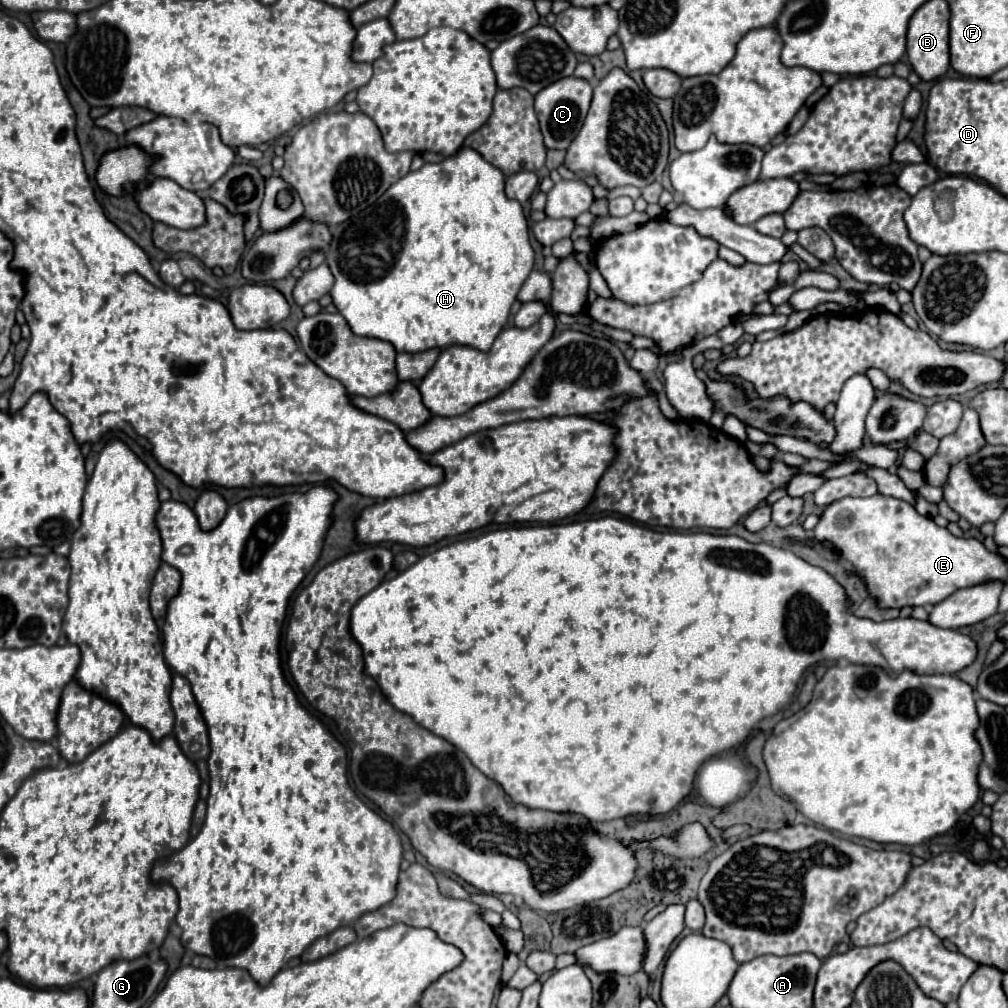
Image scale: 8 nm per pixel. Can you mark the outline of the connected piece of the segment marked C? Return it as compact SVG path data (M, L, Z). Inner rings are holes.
M561 78L559 82L553 82L551 86L545 86L539 94L535 94L535 112L541 124L541 134L545 140L545 146L551 150L565 150L575 134L583 126L583 118L587 116L589 104L591 104L591 84L583 78Z

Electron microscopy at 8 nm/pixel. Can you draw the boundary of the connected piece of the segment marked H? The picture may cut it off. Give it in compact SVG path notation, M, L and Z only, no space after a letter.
M461 148L459 156L449 156L439 164L425 164L417 172L409 172L399 182L395 182L373 206L363 210L359 216L329 228L333 238L325 252L327 254L325 264L329 266L329 270L335 276L335 284L329 294L333 298L333 304L339 310L339 314L347 320L351 332L357 336L369 336L369 338L379 338L379 340L391 342L397 352L407 352L407 354L423 352L423 350L431 350L431 348L443 350L449 346L471 346L471 348L487 352L493 346L497 334L507 324L511 304L515 302L517 292L521 290L523 282L529 278L529 272L533 270L533 248L529 244L529 230L527 230L527 220L525 220L523 208L519 202L509 200L505 196L503 184L505 184L505 176L501 174L501 170L497 170L495 166L485 162L479 152L475 152L471 148Z

